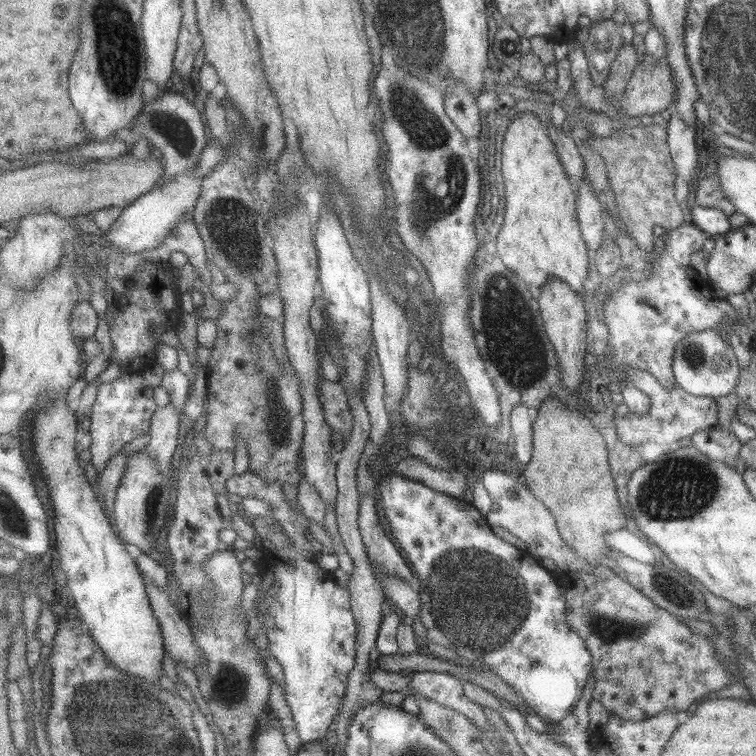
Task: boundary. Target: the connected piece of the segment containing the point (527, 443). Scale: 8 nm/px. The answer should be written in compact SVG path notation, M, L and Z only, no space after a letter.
M525 403L514 406L511 413L513 452L518 460L527 464L534 457L534 411Z

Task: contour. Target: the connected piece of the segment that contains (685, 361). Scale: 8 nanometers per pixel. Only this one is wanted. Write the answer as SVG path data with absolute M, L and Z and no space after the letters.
M716 330L691 331L682 336L671 355L674 384L696 397L717 398L732 392L738 379L739 367L727 340Z

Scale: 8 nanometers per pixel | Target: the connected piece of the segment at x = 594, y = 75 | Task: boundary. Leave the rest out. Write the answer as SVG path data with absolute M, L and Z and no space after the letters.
M611 18L590 23L587 38L583 40L581 48L594 86L604 83L615 54L624 45L619 31L620 27Z

